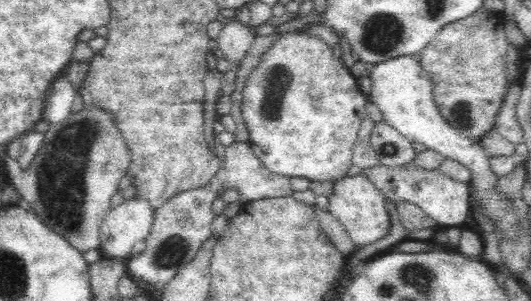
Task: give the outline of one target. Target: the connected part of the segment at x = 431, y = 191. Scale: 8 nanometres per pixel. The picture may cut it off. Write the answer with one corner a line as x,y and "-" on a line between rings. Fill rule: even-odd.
378,162
374,168
362,170
360,173
370,179
370,182
374,184
384,199
388,197
394,204
400,201
417,204
437,224
458,226
458,224
466,222
466,218
470,218
472,204
470,184
458,182
446,176
439,168
432,170
420,168
413,162
392,167

